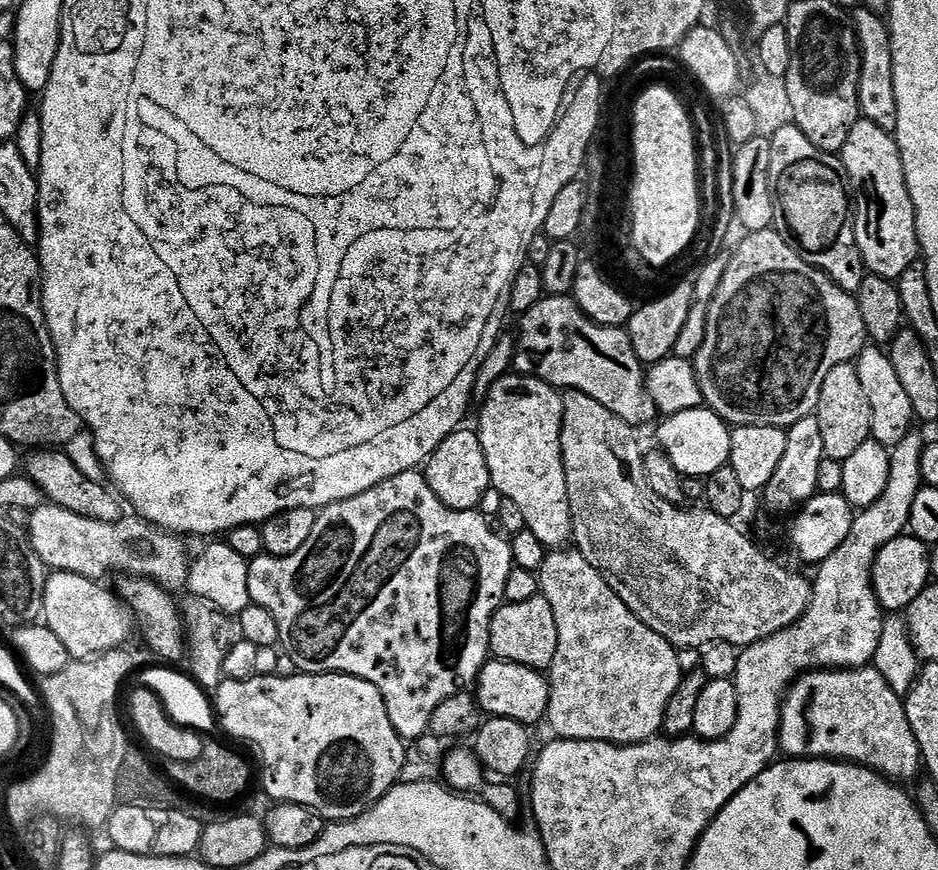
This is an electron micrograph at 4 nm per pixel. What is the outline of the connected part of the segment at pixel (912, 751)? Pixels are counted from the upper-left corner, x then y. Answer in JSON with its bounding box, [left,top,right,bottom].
[778,666,922,782]

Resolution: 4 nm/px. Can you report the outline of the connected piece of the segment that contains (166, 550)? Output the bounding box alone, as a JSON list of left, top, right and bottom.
[26,502,190,589]

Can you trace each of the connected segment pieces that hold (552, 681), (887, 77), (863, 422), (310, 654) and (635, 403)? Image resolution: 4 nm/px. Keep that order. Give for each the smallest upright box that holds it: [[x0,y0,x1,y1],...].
[[538,550,682,744],[850,6,898,133],[814,363,872,462],[249,470,513,742],[512,295,654,426]]

